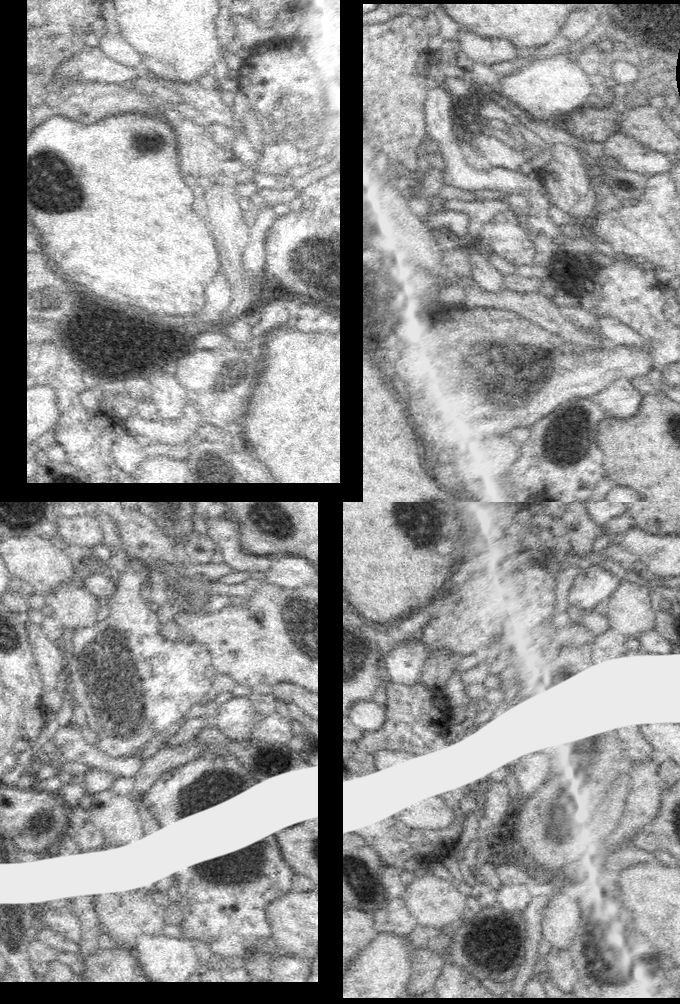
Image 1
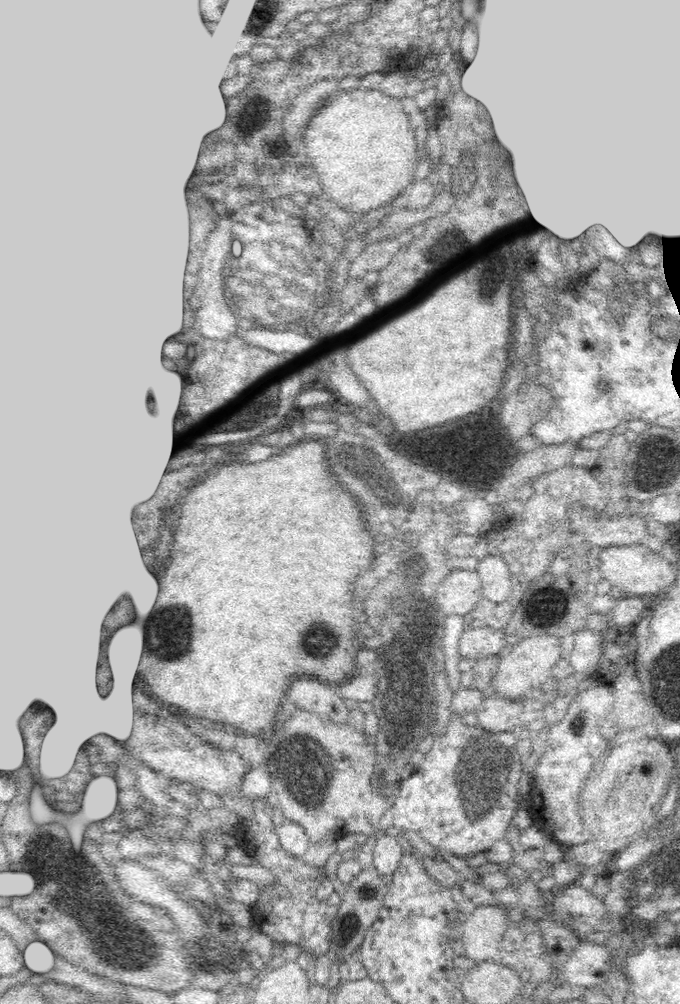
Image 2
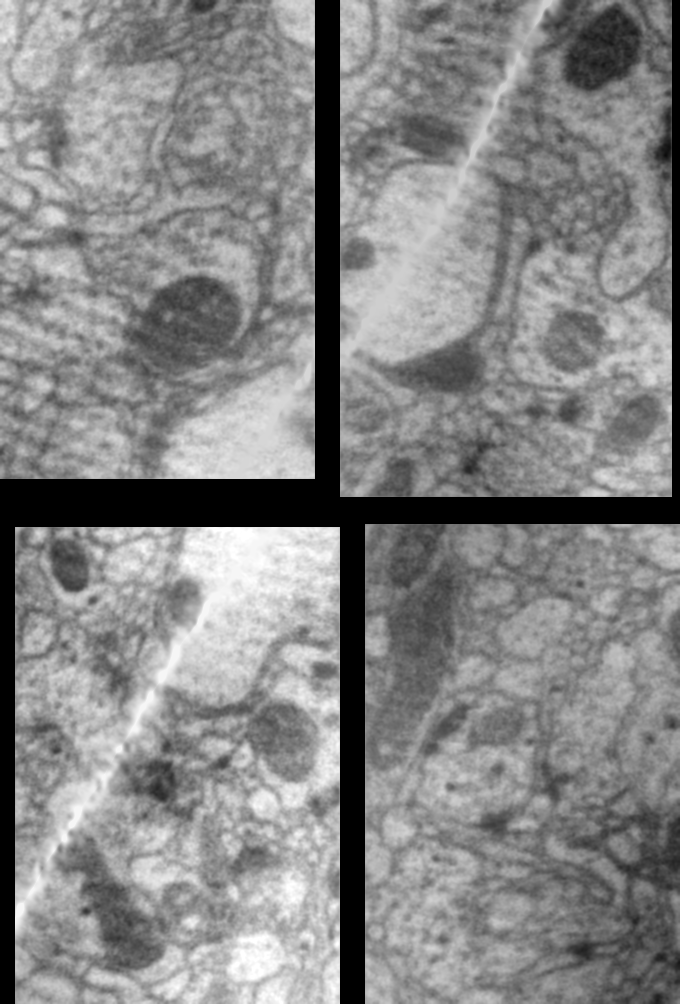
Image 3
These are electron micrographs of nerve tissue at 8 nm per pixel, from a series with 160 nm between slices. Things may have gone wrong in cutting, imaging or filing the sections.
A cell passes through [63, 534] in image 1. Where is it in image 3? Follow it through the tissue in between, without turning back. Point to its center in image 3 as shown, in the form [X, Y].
[495, 591]

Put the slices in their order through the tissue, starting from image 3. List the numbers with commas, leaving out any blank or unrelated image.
3, 2, 1

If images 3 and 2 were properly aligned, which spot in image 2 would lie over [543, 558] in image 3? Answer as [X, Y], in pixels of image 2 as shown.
[525, 608]

